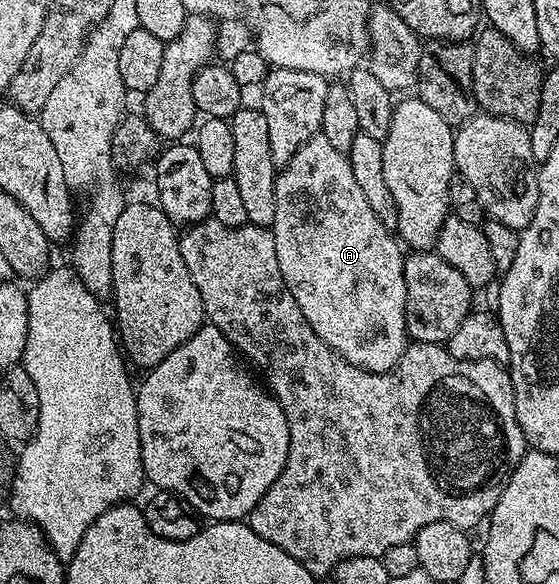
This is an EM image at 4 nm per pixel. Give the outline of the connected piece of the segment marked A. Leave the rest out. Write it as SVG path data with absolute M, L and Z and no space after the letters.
M322 134L309 138L293 154L292 160L284 165L276 175L275 193L277 194L277 218L273 218L270 230L275 236L277 266L281 266L281 278L285 278L285 286L289 286L289 294L293 294L297 306L301 306L301 314L305 314L305 322L313 326L313 334L317 334L321 342L325 342L353 366L363 368L367 372L387 372L399 361L404 348L409 343L405 326L405 270L403 269L405 252L400 241L393 235L392 229L386 228L381 218L373 214L368 200L365 199L362 190L357 187L357 181L353 179L351 163L347 161L347 153L337 150L337 146L330 144L329 138L325 138Z

